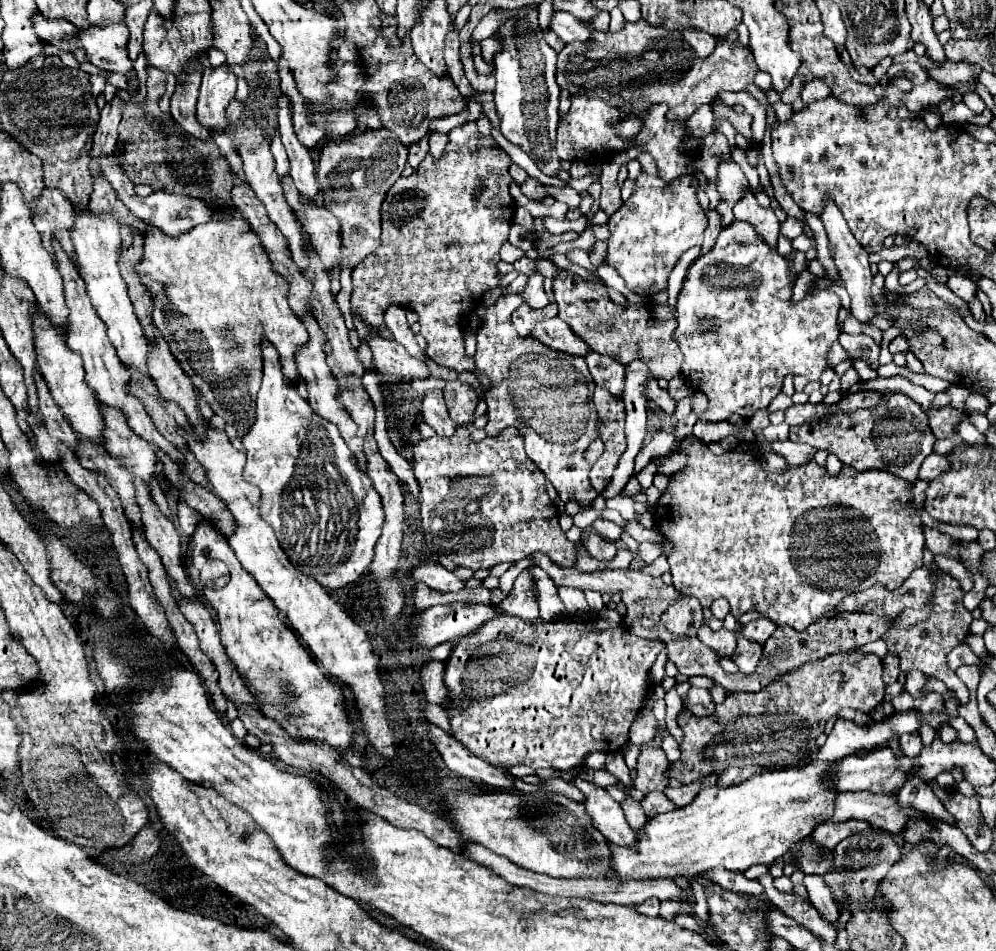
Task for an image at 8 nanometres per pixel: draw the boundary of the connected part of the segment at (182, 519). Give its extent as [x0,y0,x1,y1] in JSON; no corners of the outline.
[178,502,200,536]

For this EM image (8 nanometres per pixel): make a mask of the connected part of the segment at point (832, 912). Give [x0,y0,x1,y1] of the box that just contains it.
[804,874,840,922]

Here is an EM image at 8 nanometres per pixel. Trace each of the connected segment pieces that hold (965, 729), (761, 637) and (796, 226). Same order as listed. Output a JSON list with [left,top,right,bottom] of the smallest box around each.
[[951,717,976,743],[738,618,774,644],[780,216,802,238]]

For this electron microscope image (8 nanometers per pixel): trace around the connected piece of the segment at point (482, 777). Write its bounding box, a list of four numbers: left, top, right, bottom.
[426,722,512,788]

